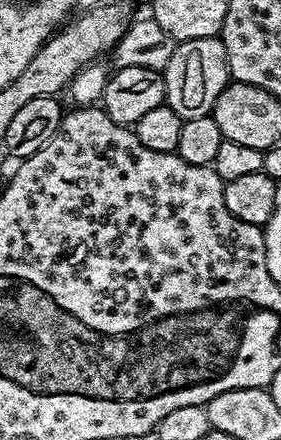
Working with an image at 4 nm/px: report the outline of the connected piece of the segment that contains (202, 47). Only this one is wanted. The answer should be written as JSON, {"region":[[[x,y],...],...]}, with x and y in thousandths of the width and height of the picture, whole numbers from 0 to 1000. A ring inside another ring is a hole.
{"region":[[[786,86],[644,91],[577,161],[577,182],[591,195],[587,241],[609,243],[651,275],[751,259],[769,220],[783,220],[808,189],[822,186],[811,130]]]}

